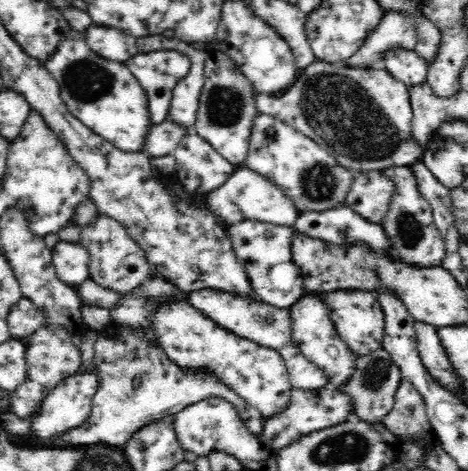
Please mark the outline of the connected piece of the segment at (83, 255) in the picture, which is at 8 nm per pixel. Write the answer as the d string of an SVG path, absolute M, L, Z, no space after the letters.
M58 240L51 249L56 276L64 284L74 288L90 279L90 253L82 243Z

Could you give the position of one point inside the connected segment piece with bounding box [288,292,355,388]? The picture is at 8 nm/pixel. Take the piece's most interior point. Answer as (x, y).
(313, 332)

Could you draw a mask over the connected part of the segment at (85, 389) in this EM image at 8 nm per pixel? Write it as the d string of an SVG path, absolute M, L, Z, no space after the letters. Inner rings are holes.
M97 368L92 370L78 370L73 376L66 377L55 386L41 402L38 412L31 418L32 430L40 438L52 438L58 434L65 434L69 429L80 427L88 419L101 378L97 375Z

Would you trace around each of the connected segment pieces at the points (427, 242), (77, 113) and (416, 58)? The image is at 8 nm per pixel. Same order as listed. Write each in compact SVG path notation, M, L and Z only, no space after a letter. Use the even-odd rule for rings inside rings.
M409 166L388 167L381 173L388 177L394 185L394 192L390 196L390 204L386 216L382 218L382 229L390 241L388 253L406 264L415 266L440 266L446 254L445 240L442 233L434 224L432 205L419 191L416 175Z
M72 30L45 62L60 86L68 110L94 133L124 152L140 152L150 132L148 97L125 63L102 58L87 43L85 33Z
M394 48L380 54L380 62L382 68L408 87L427 82L428 63L416 51Z

